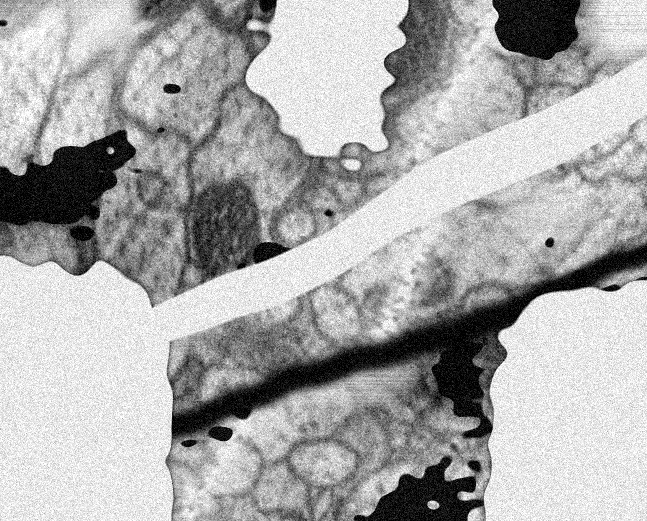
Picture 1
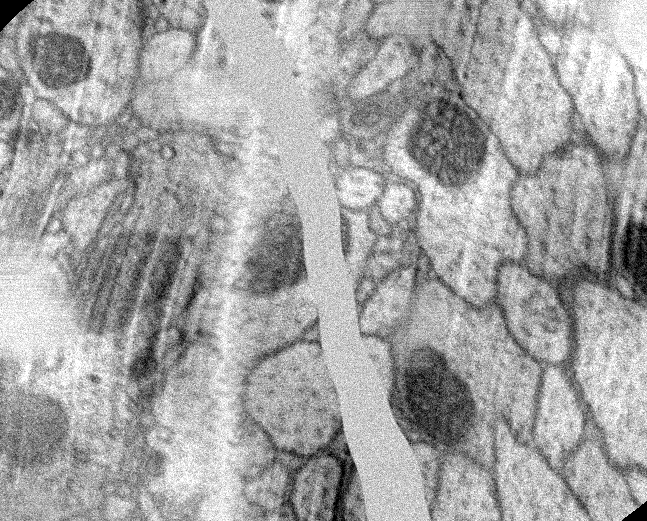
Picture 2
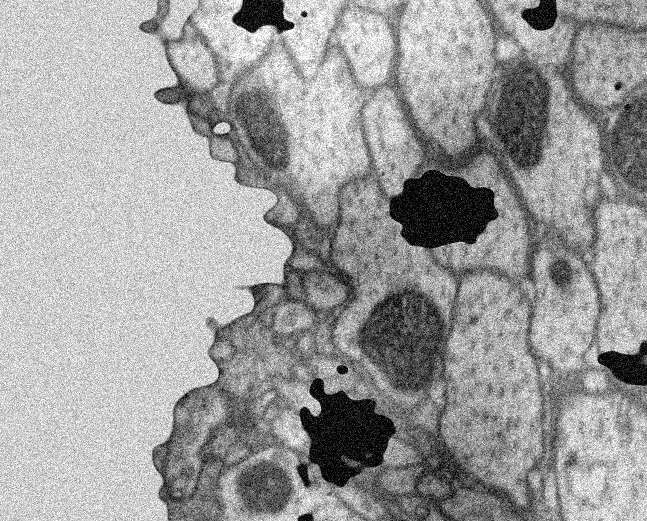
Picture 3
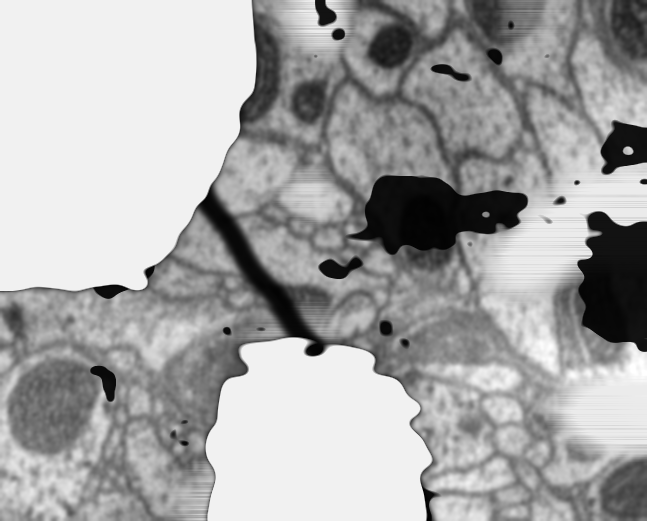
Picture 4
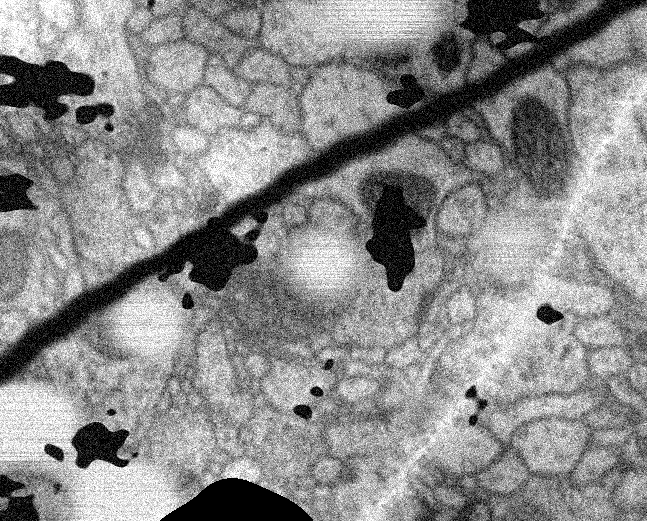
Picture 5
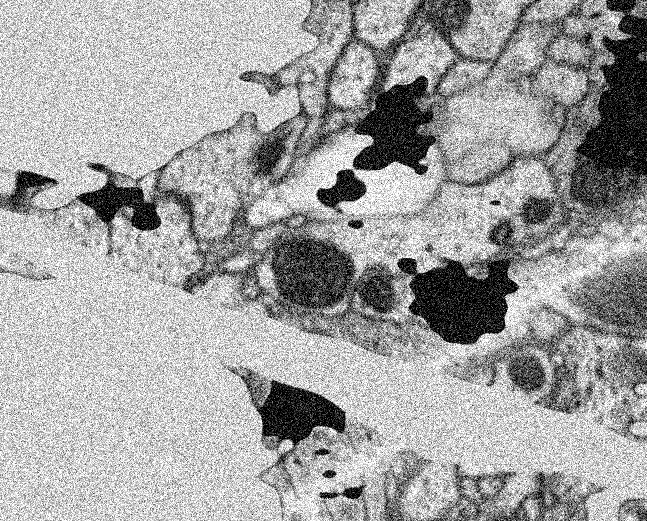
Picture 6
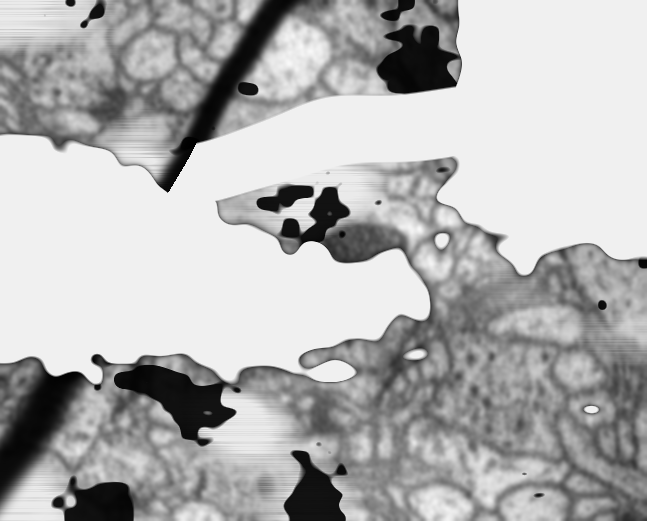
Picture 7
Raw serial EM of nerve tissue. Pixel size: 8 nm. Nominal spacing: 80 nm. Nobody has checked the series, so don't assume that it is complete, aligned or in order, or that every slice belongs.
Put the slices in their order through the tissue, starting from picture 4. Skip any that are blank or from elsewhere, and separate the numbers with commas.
4, 5, 7, 1, 2, 3, 6

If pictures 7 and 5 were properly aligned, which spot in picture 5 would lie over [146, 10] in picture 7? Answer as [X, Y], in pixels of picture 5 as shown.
[166, 25]

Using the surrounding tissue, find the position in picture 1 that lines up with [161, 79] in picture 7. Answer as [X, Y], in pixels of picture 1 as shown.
[644, 150]

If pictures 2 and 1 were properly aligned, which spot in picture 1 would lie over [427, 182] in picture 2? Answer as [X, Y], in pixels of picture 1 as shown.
[266, 222]

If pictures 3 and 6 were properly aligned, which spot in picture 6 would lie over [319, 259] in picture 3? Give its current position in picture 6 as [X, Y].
[214, 261]

